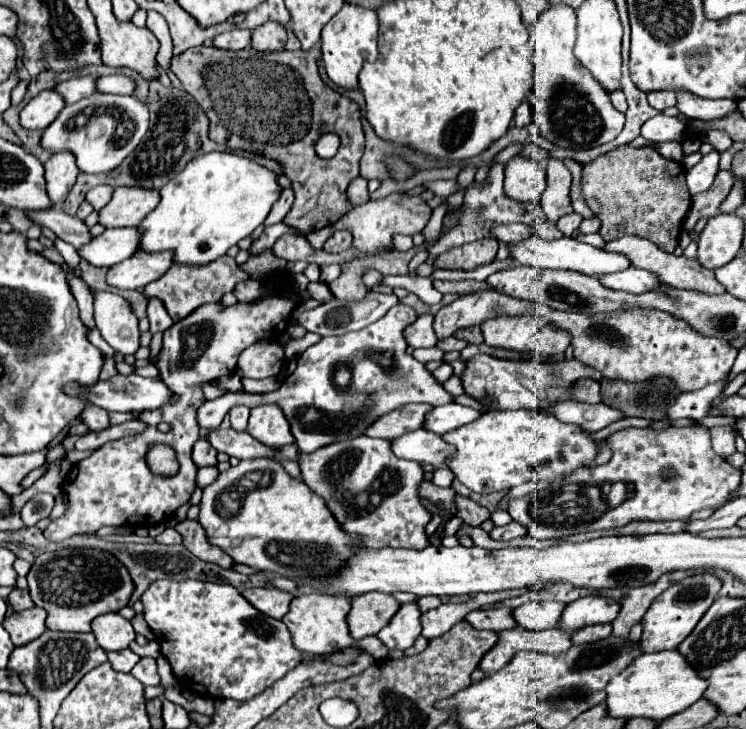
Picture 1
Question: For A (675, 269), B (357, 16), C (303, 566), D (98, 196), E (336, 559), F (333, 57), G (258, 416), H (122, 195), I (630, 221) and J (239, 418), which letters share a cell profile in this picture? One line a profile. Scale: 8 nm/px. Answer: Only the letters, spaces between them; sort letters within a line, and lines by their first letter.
A
B F
C E
D
G
H
I
J

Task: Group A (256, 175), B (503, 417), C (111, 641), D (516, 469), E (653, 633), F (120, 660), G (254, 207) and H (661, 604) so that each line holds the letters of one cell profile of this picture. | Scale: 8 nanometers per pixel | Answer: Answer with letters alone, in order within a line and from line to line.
A G
B D
C
E H
F

